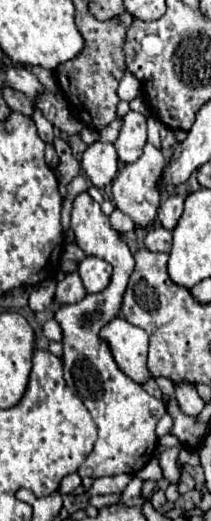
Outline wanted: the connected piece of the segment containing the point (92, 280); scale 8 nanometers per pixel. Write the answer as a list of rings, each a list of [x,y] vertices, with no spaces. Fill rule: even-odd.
[[[85,257],[79,263],[79,275],[87,293],[99,293],[109,285],[111,265],[99,257]]]

